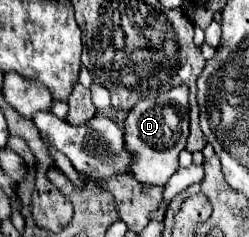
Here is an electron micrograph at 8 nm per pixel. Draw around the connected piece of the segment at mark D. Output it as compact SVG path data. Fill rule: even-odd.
M179 84L157 98L139 100L125 122L125 142L133 152L135 160L131 164L133 176L143 184L165 186L167 180L179 168L179 152L185 148L189 136L189 88Z

